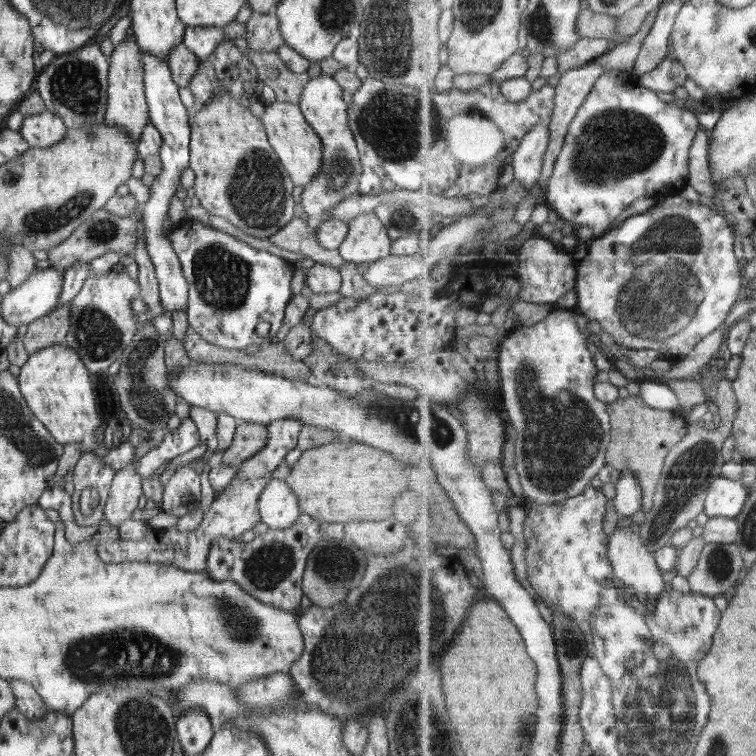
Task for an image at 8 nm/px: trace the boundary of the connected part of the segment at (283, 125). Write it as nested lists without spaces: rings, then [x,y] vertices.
[[[274,101],[266,105],[264,115],[261,117],[269,143],[276,152],[282,166],[286,169],[293,185],[303,188],[314,179],[314,175],[320,171],[322,165],[322,142],[314,132],[310,123],[306,121],[298,103]]]

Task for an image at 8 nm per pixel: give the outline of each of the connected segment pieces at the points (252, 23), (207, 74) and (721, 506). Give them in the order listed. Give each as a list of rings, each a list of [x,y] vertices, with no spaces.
[[[253,13],[246,22],[246,33],[244,34],[249,48],[260,51],[279,50],[284,39],[278,28],[277,16],[272,14]]]
[[[228,40],[220,43],[208,58],[200,59],[198,70],[194,72],[194,76],[188,84],[194,98],[196,98],[197,106],[200,104],[204,106],[206,102],[214,100],[222,94],[230,94],[236,102],[246,107],[249,107],[252,102],[263,103],[263,85],[256,67],[250,62],[250,59],[240,51],[234,42]]]
[[[727,477],[718,478],[711,487],[706,513],[710,518],[718,516],[739,517],[749,506],[752,491],[740,480]]]

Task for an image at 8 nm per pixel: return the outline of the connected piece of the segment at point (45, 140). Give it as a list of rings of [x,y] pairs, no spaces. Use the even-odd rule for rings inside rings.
[[[46,110],[24,117],[20,132],[31,147],[48,147],[59,144],[66,129],[62,118]]]

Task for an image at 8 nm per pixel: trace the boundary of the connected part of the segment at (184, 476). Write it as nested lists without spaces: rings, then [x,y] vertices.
[[[189,464],[177,467],[175,474],[163,486],[162,510],[177,517],[184,511],[200,508],[201,475]]]

